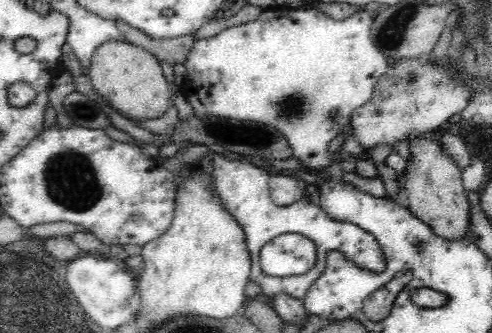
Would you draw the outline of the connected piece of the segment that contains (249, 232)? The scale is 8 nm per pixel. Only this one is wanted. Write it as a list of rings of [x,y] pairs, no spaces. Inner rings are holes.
[[[219,149],[208,150],[202,159],[191,163],[189,167],[203,169],[213,174],[214,188],[221,198],[221,204],[227,212],[241,224],[245,235],[246,248],[250,254],[249,279],[256,282],[260,289],[260,299],[266,302],[274,301],[280,294],[286,294],[302,302],[313,283],[324,273],[326,269],[326,258],[331,251],[340,251],[356,267],[380,273],[384,271],[385,259],[382,256],[381,247],[377,239],[362,230],[354,223],[333,220],[319,205],[315,199],[303,195],[299,202],[293,203],[287,209],[274,205],[269,193],[270,173],[252,163],[240,163],[240,159],[232,159],[225,156]],[[299,233],[311,239],[317,247],[317,260],[315,266],[304,275],[279,278],[266,275],[259,267],[259,253],[262,247],[271,239],[282,234]]]

